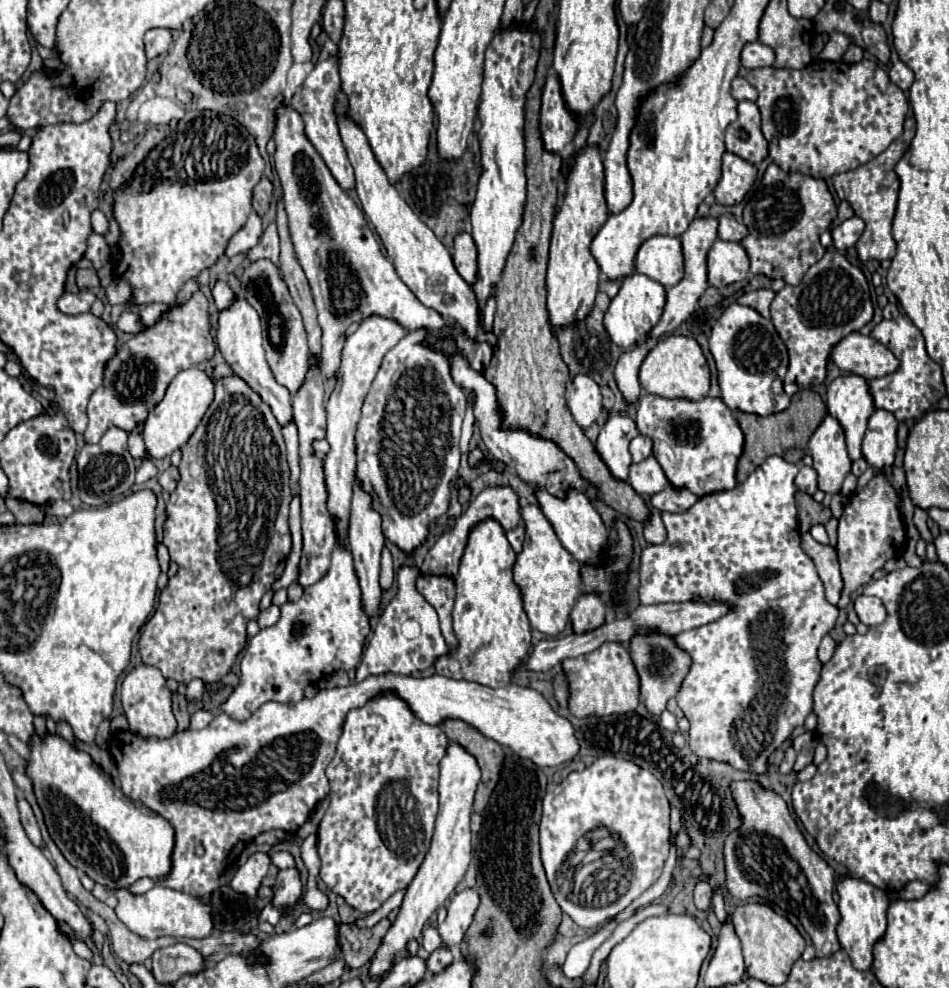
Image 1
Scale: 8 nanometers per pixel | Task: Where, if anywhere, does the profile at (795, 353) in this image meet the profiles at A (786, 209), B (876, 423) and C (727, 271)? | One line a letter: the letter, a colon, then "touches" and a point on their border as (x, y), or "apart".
A: touches (807, 270)
B: apart
C: apart

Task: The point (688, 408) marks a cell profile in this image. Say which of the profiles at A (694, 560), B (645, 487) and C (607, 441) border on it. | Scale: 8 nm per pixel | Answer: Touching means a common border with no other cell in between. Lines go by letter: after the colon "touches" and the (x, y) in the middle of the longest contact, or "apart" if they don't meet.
A: touches (718, 490)
B: touches (661, 468)
C: touches (636, 425)

